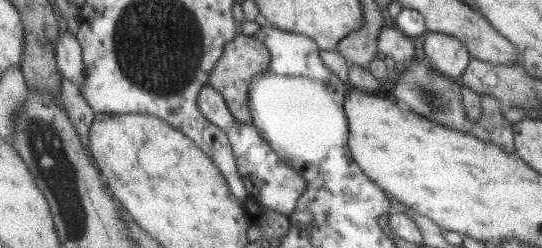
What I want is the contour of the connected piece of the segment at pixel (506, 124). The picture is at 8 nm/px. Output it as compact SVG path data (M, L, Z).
M483 93L480 96L481 118L471 124L468 132L477 140L490 142L505 152L514 154L512 123L499 112L500 102L493 96Z

